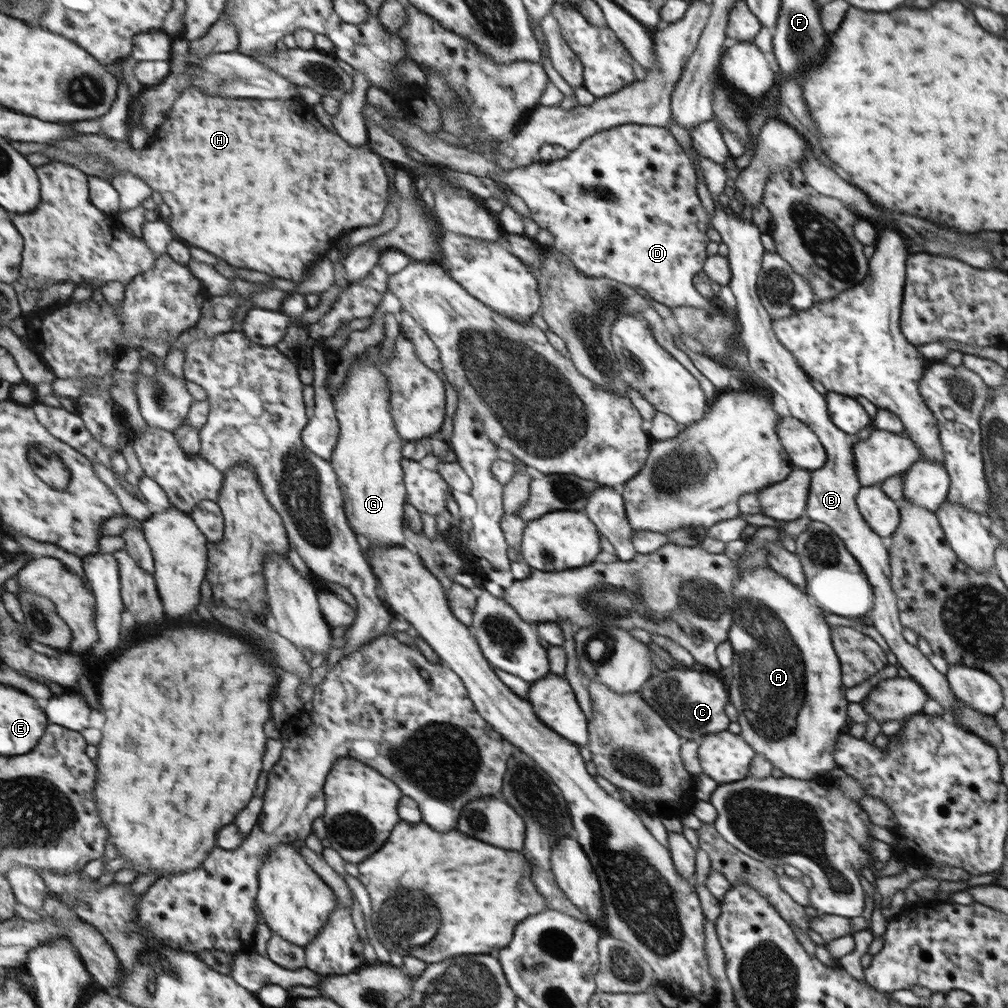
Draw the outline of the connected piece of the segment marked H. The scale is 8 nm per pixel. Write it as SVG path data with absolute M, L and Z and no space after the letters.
M192 87L186 89L178 97L166 124L162 126L162 131L157 132L151 143L142 150L136 150L132 144L125 140L116 142L108 136L102 136L101 133L83 134L76 136L66 142L53 142L52 146L59 148L68 148L69 152L86 155L94 154L109 159L110 163L116 167L118 175L124 171L132 171L140 178L144 179L154 190L158 191L164 198L164 201L171 208L170 224L177 234L178 239L187 242L189 245L203 248L214 254L216 257L224 258L223 262L250 270L258 270L269 274L272 277L282 277L293 281L302 282L306 271L314 266L318 260L324 256L333 257L338 240L346 236L348 230L360 228L360 226L377 225L384 214L386 208L386 192L388 192L388 176L386 170L382 168L382 160L378 154L370 152L368 142L363 146L355 148L347 143L347 140L341 134L336 134L336 130L328 130L314 114L315 110L310 110L313 105L306 100L298 99L255 99L255 98L222 98L202 92L202 89Z

